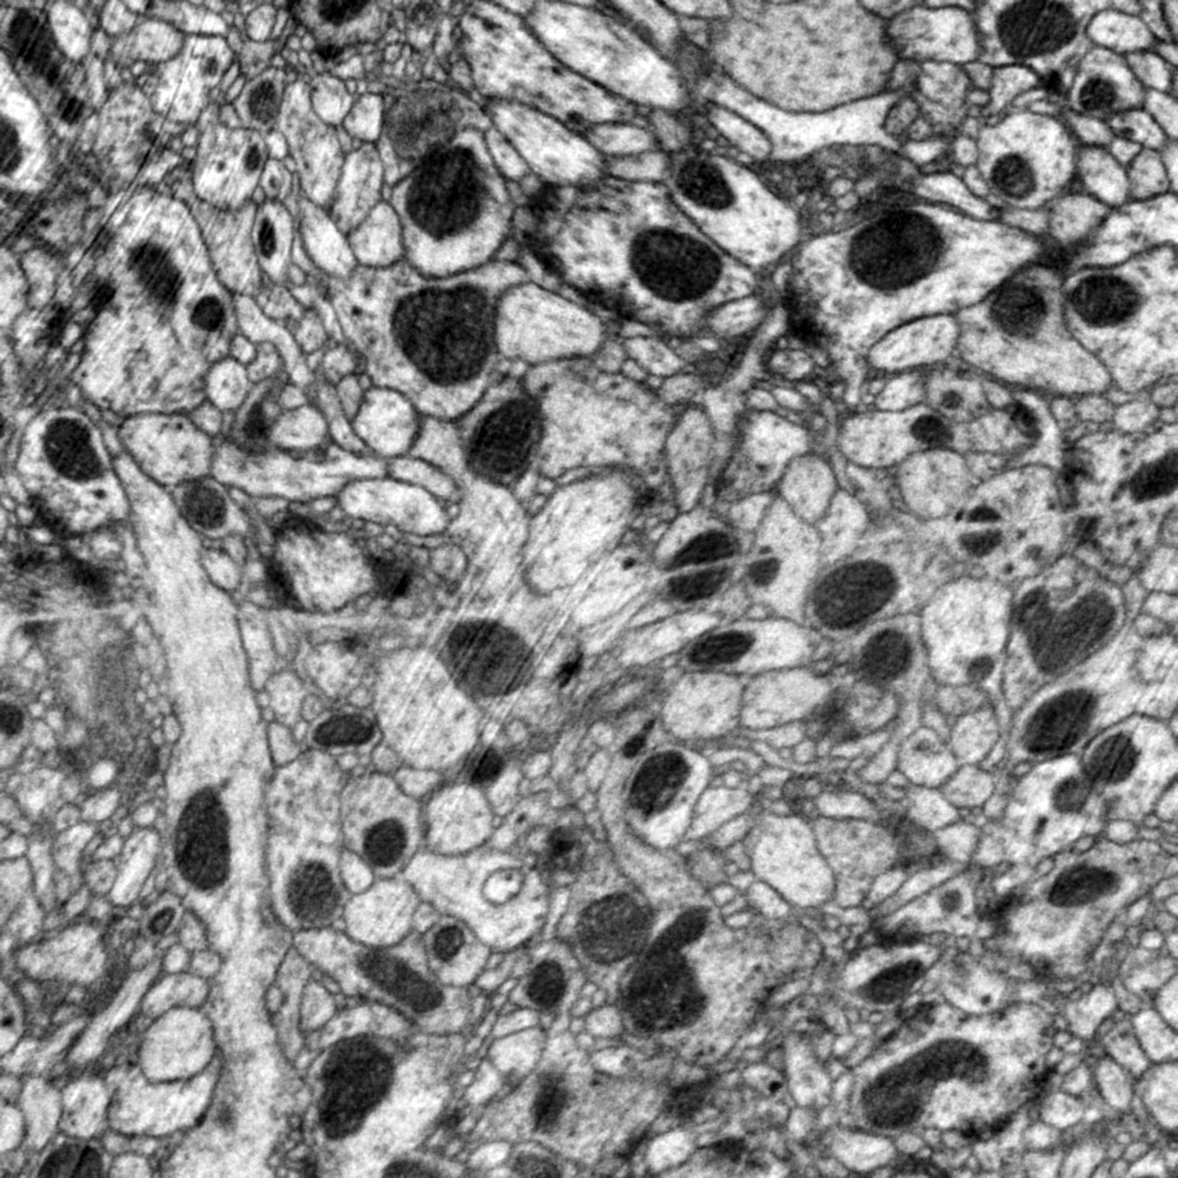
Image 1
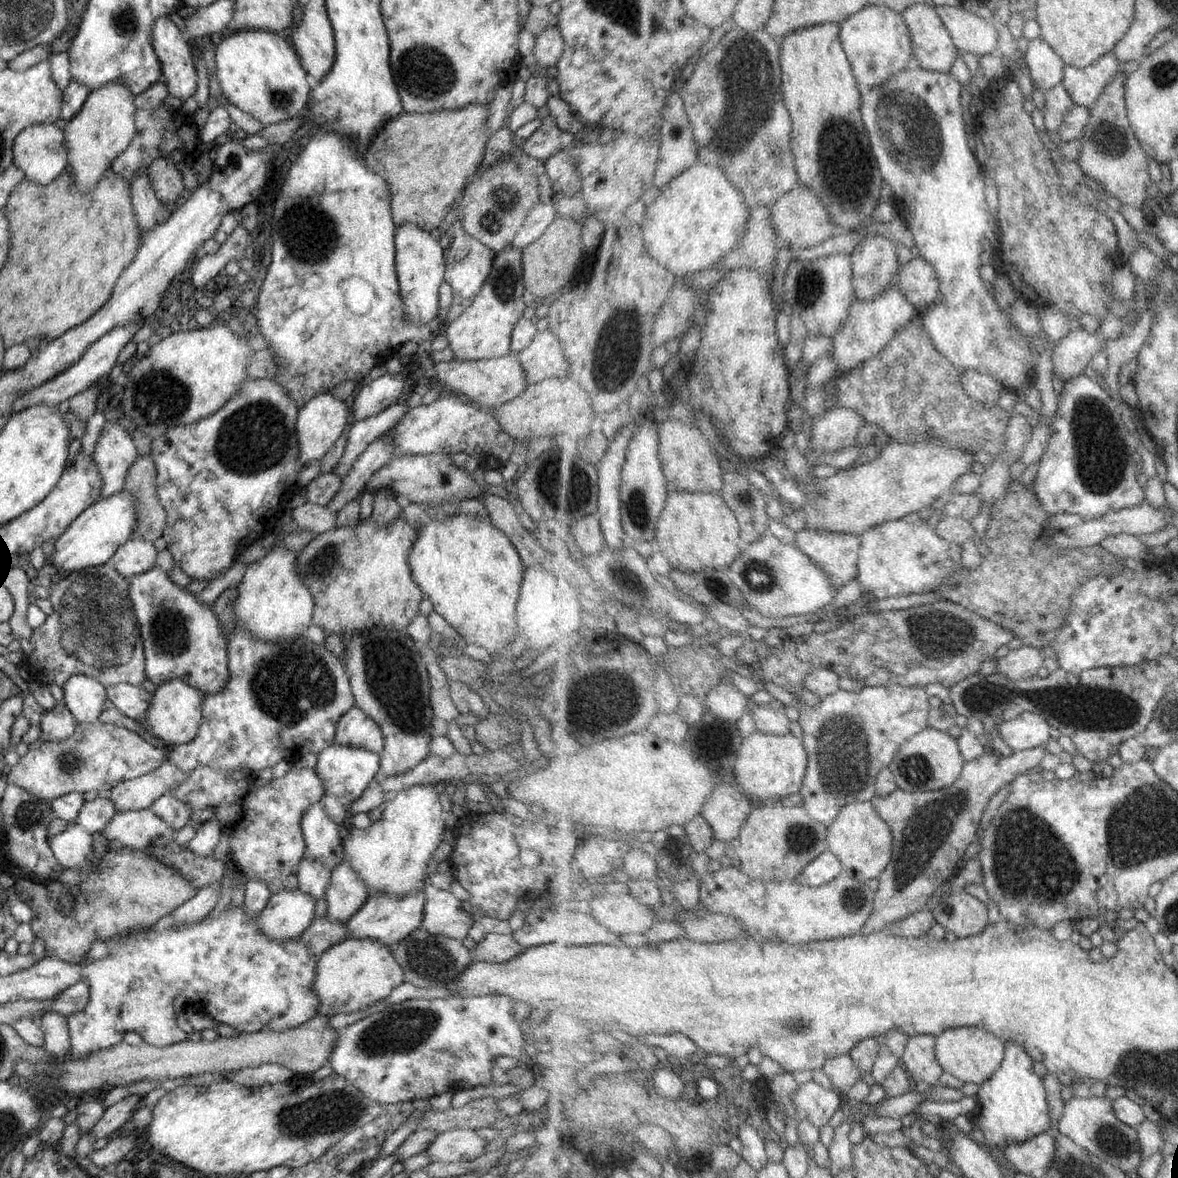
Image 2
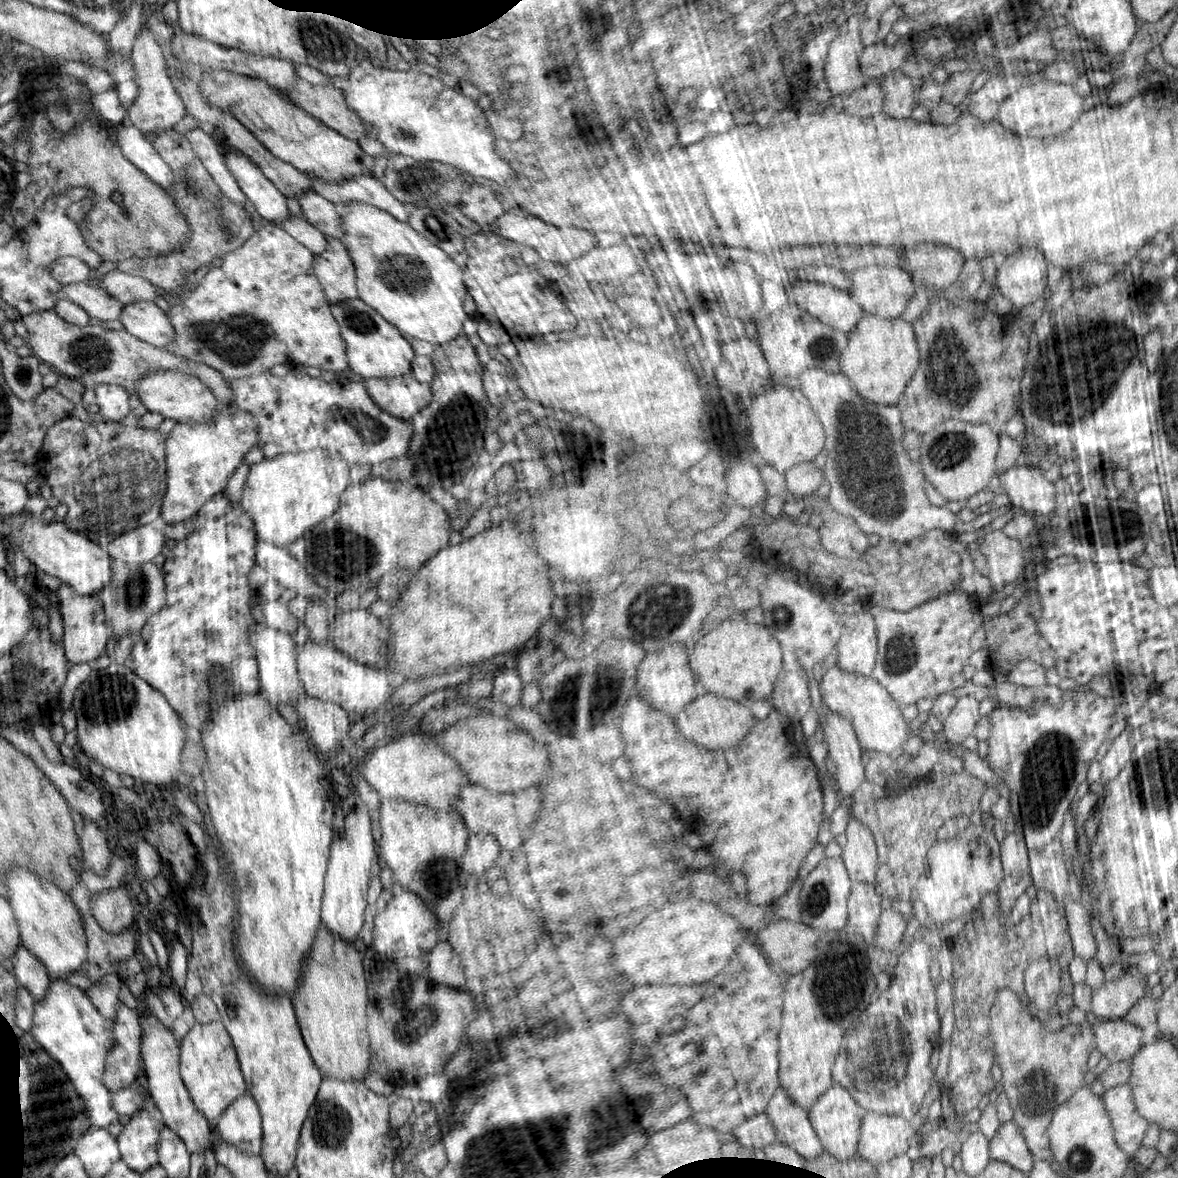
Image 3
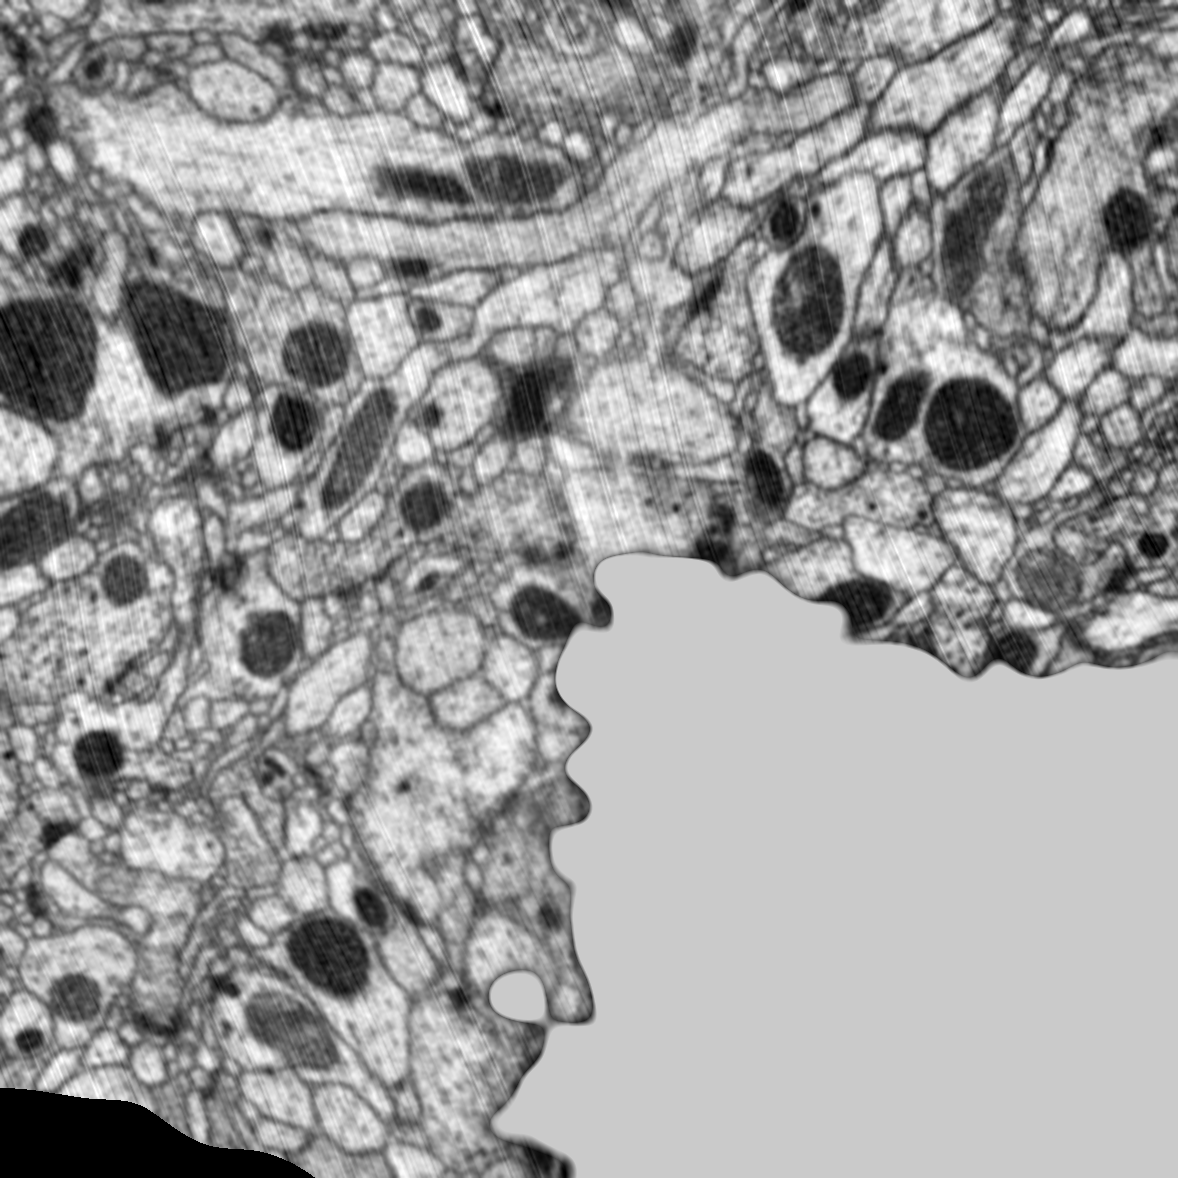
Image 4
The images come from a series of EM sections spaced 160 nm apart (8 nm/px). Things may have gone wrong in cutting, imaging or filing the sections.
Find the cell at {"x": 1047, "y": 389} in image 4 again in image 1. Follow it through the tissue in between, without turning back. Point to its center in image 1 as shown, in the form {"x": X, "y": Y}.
{"x": 321, "y": 238}

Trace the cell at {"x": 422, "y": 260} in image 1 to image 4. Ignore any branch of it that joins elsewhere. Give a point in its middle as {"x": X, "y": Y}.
{"x": 981, "y": 526}

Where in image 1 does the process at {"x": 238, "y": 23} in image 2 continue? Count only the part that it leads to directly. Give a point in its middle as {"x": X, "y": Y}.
{"x": 1103, "y": 175}

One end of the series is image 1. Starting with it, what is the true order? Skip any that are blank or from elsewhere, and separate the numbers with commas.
1, 2, 3, 4

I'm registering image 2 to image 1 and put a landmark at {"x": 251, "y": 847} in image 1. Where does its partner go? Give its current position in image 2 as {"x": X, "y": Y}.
{"x": 803, "y": 974}

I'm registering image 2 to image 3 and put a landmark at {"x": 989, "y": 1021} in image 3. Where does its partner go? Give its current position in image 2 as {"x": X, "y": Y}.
{"x": 1039, "y": 204}

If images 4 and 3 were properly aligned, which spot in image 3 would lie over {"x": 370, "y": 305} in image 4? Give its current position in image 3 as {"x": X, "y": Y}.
{"x": 882, "y": 329}

